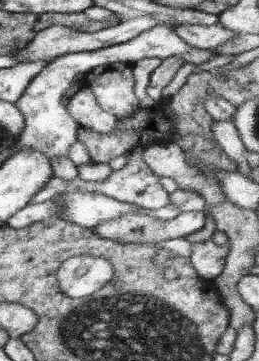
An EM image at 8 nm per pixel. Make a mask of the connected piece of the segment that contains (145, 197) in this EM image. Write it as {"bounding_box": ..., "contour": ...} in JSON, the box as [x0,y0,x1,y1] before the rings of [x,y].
{"bounding_box":[29,146,171,211],"contour":[[[142,146],[134,148],[134,151],[130,151],[130,153],[126,154],[128,165],[122,167],[120,170],[112,170],[110,177],[100,182],[82,181],[80,178],[76,178],[73,182],[67,182],[54,175],[44,184],[44,188],[40,188],[40,192],[36,192],[36,194],[32,196],[32,199],[29,200],[29,204],[38,204],[39,202],[52,199],[58,192],[86,192],[86,194],[102,194],[109,198],[119,200],[120,202],[128,202],[141,206],[142,209],[150,211],[159,210],[171,202],[170,194],[160,186],[158,178],[148,169],[148,165],[146,165],[146,161],[144,161],[144,150],[146,150],[146,148]]]}

